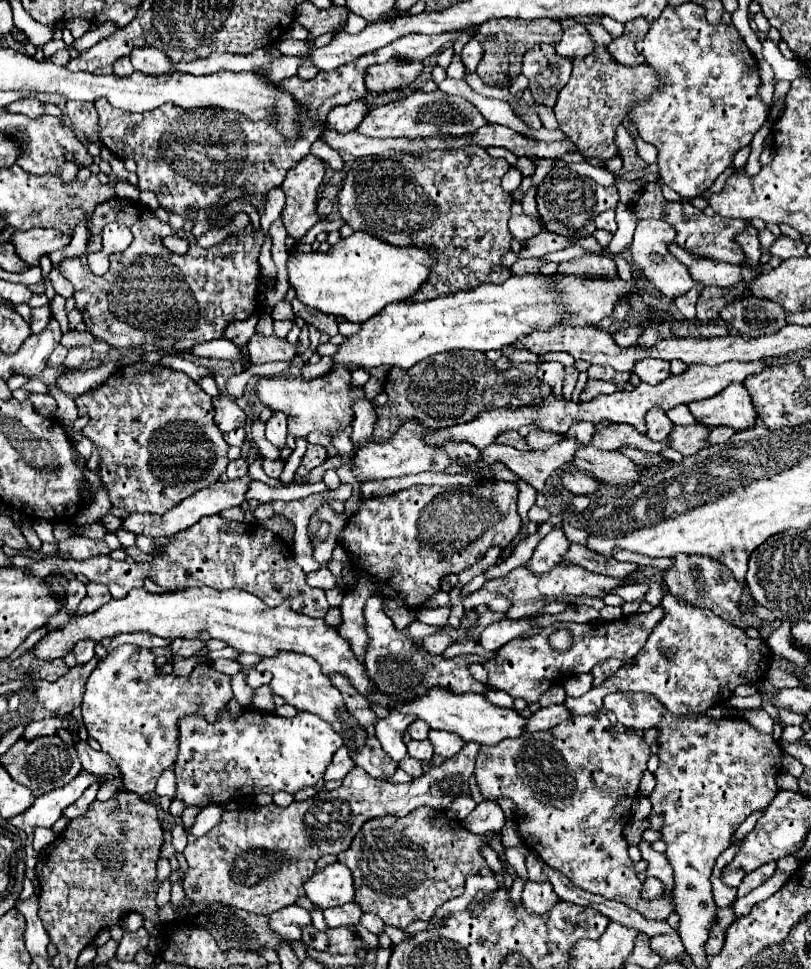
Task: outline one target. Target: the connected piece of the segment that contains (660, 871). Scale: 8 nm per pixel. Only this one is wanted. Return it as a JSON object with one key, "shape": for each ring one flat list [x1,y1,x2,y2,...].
{"shape":[[640,842,640,852,642,852,642,858,648,862,648,868,646,868,646,874,648,876,652,876,652,878,658,878,658,880,662,880,665,884,665,894,669,894,673,887,673,870,670,866,668,860,666,860,666,856,664,854,660,854,660,852,654,852,652,848,650,848,650,844,648,842]]}

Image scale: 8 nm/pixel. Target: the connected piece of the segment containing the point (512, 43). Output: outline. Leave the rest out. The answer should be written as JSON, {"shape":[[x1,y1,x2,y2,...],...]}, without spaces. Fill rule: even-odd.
{"shape":[[540,18,540,20,490,20,482,24,482,32,478,34,478,42,484,46,484,56,478,64,476,74,484,80,484,84,502,82,504,86,510,86,514,78,522,70,522,56,528,52,534,44,548,42,554,44,562,40,562,26,558,20,552,18]]}

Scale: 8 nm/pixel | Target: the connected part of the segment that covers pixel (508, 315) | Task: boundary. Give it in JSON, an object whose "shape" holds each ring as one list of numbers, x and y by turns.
{"shape":[[540,274,540,276,510,276,510,278,508,278,506,282,502,282,502,284,480,284,480,286,474,288,474,290,456,292,456,294,450,294,450,296,438,296,438,298,428,300,428,302,400,302,400,304,388,304,382,312,378,312,378,314,372,316,370,320,362,322,362,324,360,324,360,330,358,330,354,336,346,338,346,340,338,346,336,354,332,356,332,362,334,362,334,364,332,364,332,368,330,368,328,374,332,374,332,372,338,370,338,368,374,368,374,366,382,366,382,364,398,366,398,368,412,368,412,366,418,364,420,360,424,360,424,358,428,358,428,356,434,356,434,354,438,354,438,352,448,352,448,350,480,350,480,352,496,350,496,348,504,348,504,346,508,346,508,344,520,340,520,336,526,336,526,334,532,332,532,330,540,330,540,328,542,328,542,330,548,330,548,328,552,328,554,324,566,322,566,320,576,322,576,324,598,324,602,318,606,318,606,316,612,314,614,302,616,302,618,298,628,298,630,294,632,294,630,286,628,286,624,280,620,280,620,278,616,278,616,280,576,280,574,276,562,276,562,274,542,276,542,274]]}

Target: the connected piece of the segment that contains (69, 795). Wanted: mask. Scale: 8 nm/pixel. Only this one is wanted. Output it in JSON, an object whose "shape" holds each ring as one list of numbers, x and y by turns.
{"shape":[[82,770,70,784,66,784,62,788,56,788,54,792,38,796,34,806,30,806,26,812,10,818,10,824,14,824,16,828,20,828,28,834,26,868,34,868,36,866,36,856,38,856,32,848,32,830,36,826,50,828,62,816,62,810,68,808,72,802,76,802,82,796,82,792,94,782,100,782,100,776,94,776,86,770]]}

